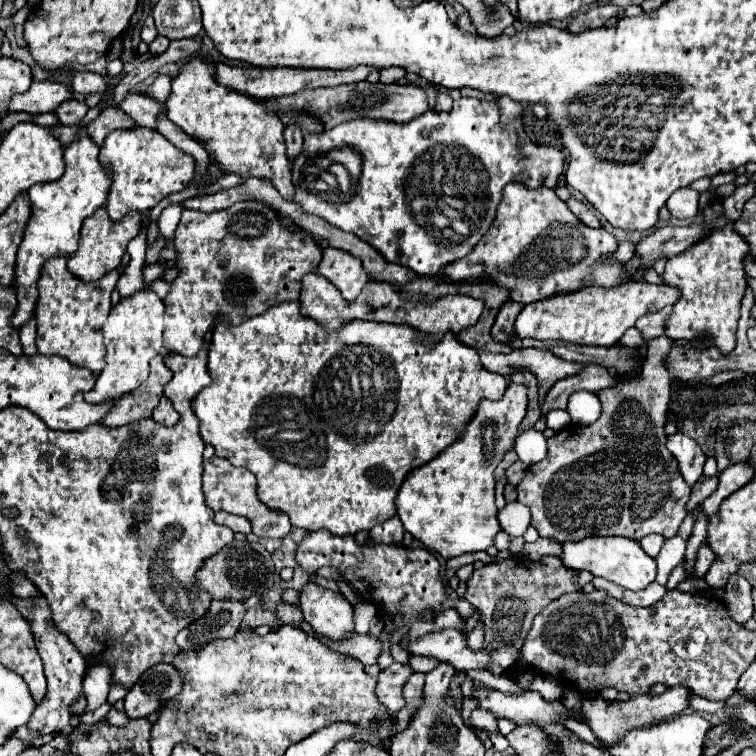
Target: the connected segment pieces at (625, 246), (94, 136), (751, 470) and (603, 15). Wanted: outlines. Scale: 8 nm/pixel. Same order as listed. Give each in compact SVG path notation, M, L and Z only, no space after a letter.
M623 241L618 244L618 249L609 256L609 260L619 260L627 262L634 256L635 244L629 241Z
M109 106L93 122L87 124L87 134L97 146L101 146L107 134L111 134L113 130L119 130L119 128L131 128L133 124L135 122L121 108Z
M741 460L741 462L735 462L731 466L727 466L719 474L719 486L717 486L717 490L703 502L705 514L713 516L719 510L721 502L727 496L731 496L735 490L743 488L753 476L755 476L755 466L749 460Z
M601 4L601 6L593 6L585 12L579 12L571 18L571 22L567 24L567 30L571 34L581 34L585 30L591 30L591 28L599 28L603 26L603 22L607 18L613 18L617 16L617 6L613 4Z

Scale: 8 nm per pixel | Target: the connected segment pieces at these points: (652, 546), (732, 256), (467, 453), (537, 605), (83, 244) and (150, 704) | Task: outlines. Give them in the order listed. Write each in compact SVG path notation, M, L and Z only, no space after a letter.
M655 534L643 536L643 538L639 540L639 546L643 548L643 552L645 552L647 556L657 558L657 554L659 554L659 550L661 550L661 546L663 546L663 536L655 536Z
M733 222L713 232L699 244L687 248L675 258L667 260L663 282L679 288L681 298L673 306L665 322L665 336L671 340L703 342L729 354L737 340L737 322L741 318L741 298L745 294L743 256L747 256L747 242L733 232Z
M509 384L507 392L501 400L481 400L477 414L467 424L465 434L459 442L445 448L437 458L433 458L427 466L419 466L411 470L397 494L397 514L403 522L405 532L409 532L415 540L419 540L425 548L441 554L445 560L453 556L461 556L467 552L481 552L493 546L495 534L501 530L497 522L497 506L495 506L495 468L503 460L505 452L513 448L517 438L517 428L527 414L527 388L523 384Z
M543 556L541 560L503 560L499 564L483 566L481 570L475 570L471 580L467 582L465 600L477 610L483 630L485 630L485 642L483 650L489 652L491 660L487 664L487 670L495 676L511 674L515 676L517 670L517 656L525 644L525 638L531 630L531 622L535 616L553 600L561 598L569 592L579 592L587 582L591 582L593 576L589 572L575 572L569 568L563 568L561 560L555 556Z
M99 208L87 220L83 220L83 228L81 228L81 236L79 236L79 248L67 260L67 270L75 278L85 280L85 282L95 282L95 280L103 278L107 272L119 268L129 240L135 238L139 234L139 230L141 230L141 214L139 212L131 212L131 214L123 216L121 220L113 222L107 216L107 210Z
M157 664L147 670L131 692L125 696L125 714L135 720L153 714L163 702L177 696L181 690L181 676L171 664Z

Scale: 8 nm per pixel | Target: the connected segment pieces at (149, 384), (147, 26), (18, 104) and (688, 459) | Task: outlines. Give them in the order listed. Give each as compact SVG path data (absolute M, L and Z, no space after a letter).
M155 356L151 360L149 378L143 382L143 388L129 392L119 400L99 422L109 428L119 428L143 418L151 418L153 408L157 406L159 398L163 396L163 386L171 380L171 370L165 366L163 356Z
M147 16L145 18L145 22L143 22L143 30L141 30L141 40L143 42L153 42L157 38L157 28L155 28L155 24L153 24L153 18L151 16Z
M33 82L27 92L11 96L7 112L53 112L61 102L69 100L73 92L57 82Z
M677 432L673 436L667 436L667 450L675 456L679 464L679 472L685 478L689 486L693 486L703 475L703 466L707 456L699 448L699 444L685 434Z

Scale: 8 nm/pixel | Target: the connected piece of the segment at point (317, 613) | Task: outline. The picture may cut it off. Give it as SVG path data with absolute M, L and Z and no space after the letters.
M309 582L301 592L301 612L305 622L329 640L349 640L355 634L353 606L339 592Z

